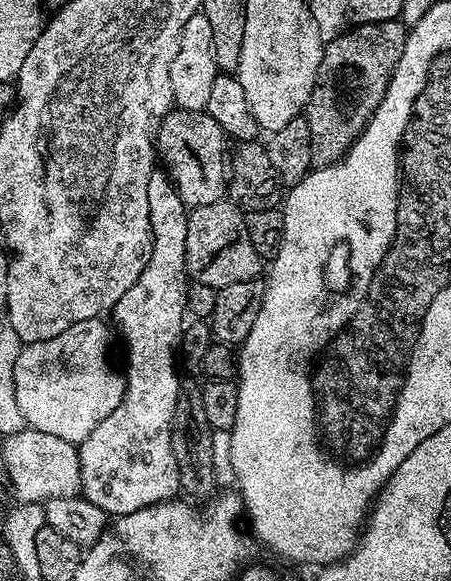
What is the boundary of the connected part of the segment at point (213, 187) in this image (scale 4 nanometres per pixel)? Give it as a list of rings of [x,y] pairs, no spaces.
[[[174,107],[161,120],[156,145],[160,163],[166,164],[167,175],[186,206],[194,209],[226,199],[231,140],[208,112],[188,112],[186,108]]]

